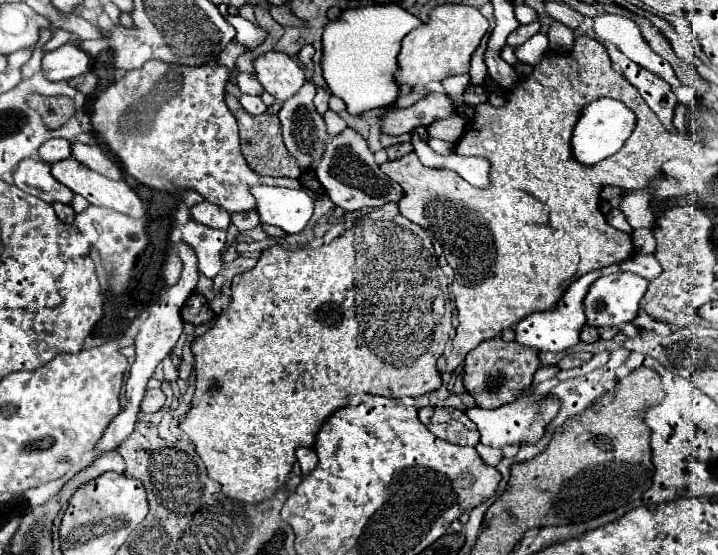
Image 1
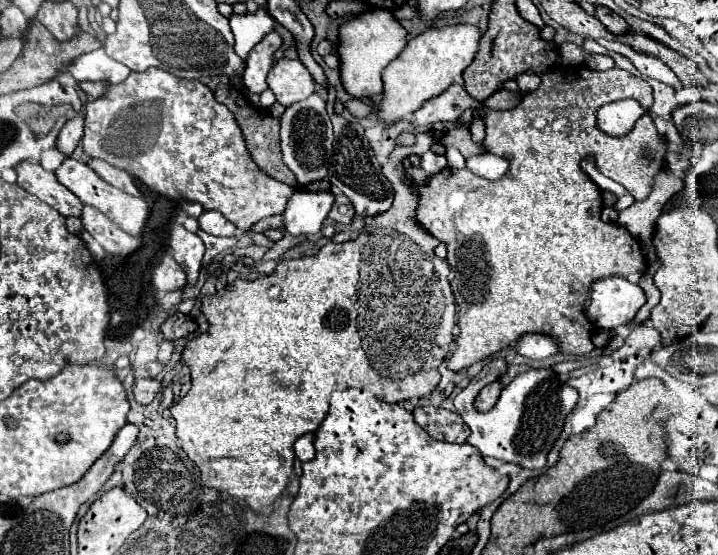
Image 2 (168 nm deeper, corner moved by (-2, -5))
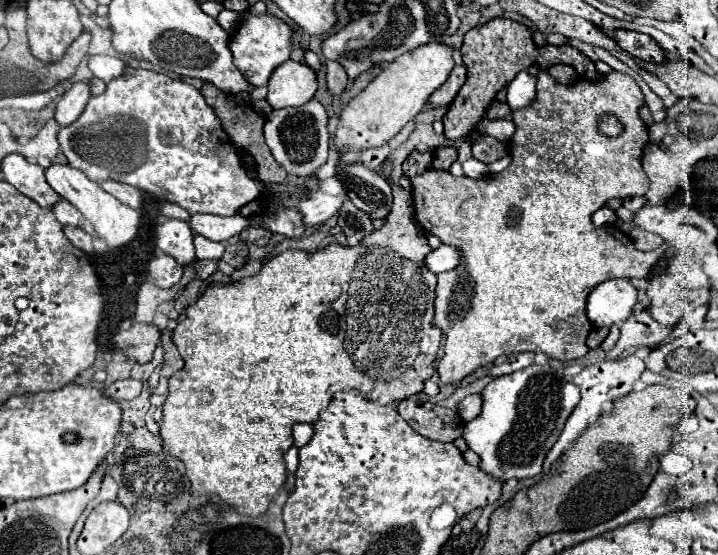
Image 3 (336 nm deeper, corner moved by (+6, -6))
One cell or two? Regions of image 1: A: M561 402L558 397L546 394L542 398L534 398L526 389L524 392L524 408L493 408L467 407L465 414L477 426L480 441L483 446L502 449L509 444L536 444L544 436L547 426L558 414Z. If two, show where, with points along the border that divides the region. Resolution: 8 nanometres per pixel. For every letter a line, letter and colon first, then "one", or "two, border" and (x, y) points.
A: one

